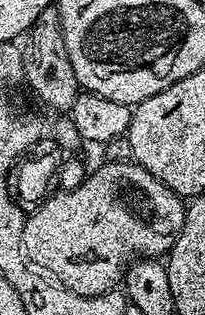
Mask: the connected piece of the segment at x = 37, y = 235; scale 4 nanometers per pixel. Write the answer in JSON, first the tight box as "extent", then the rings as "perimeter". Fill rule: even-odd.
{"extent":[23,162,187,296],"perimeter":[[[138,162],[104,163],[92,169],[77,188],[44,198],[38,203],[39,211],[28,213],[23,223],[23,252],[28,262],[40,271],[48,270],[43,272],[58,285],[81,296],[97,296],[116,289],[137,256],[155,260],[166,255],[187,215],[184,199]]]}

